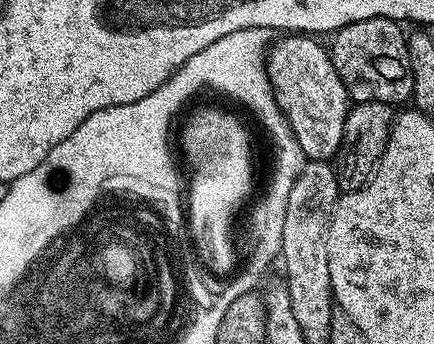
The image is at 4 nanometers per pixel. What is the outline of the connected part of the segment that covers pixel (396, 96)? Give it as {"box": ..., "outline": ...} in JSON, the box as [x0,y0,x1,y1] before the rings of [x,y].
{"box":[328,18,413,103],"outline":[[[372,18],[359,20],[355,24],[347,24],[342,30],[332,35],[333,46],[328,47],[329,57],[335,64],[335,72],[339,72],[339,80],[343,80],[343,88],[347,88],[350,99],[359,102],[397,102],[408,103],[413,96],[413,73],[409,59],[409,43],[402,23],[392,22],[389,18]]]}

